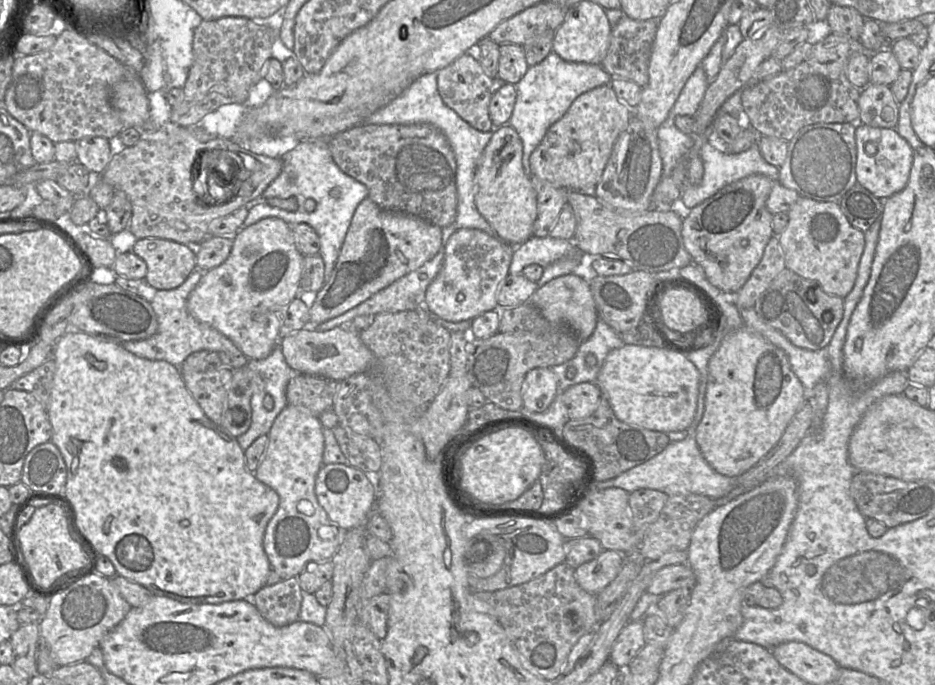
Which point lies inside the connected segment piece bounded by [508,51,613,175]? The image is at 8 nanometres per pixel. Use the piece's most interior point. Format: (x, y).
(545, 93)

